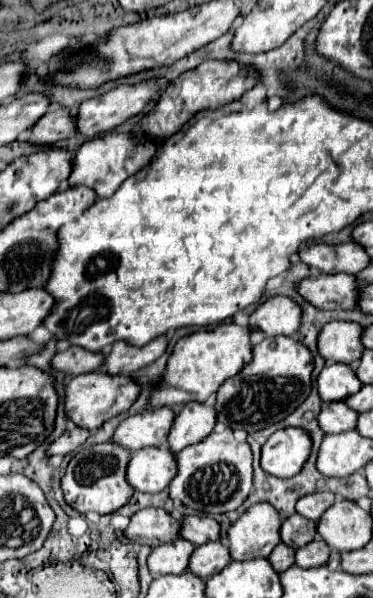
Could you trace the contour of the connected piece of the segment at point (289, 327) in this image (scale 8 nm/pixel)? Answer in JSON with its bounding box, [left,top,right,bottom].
[250,297,300,337]

